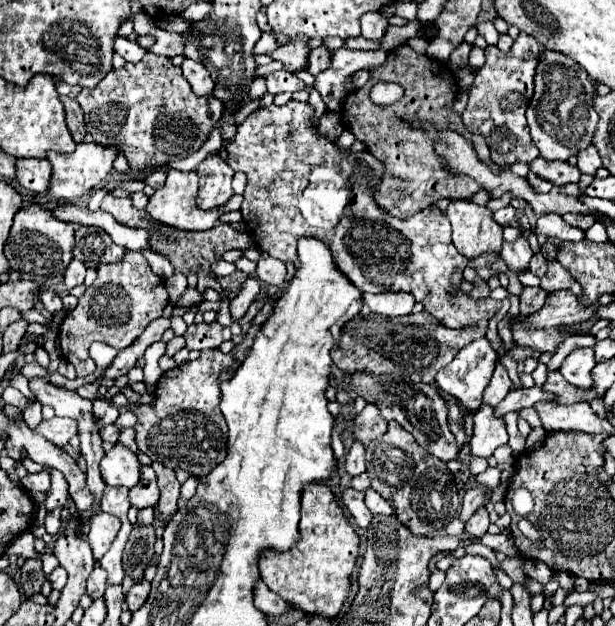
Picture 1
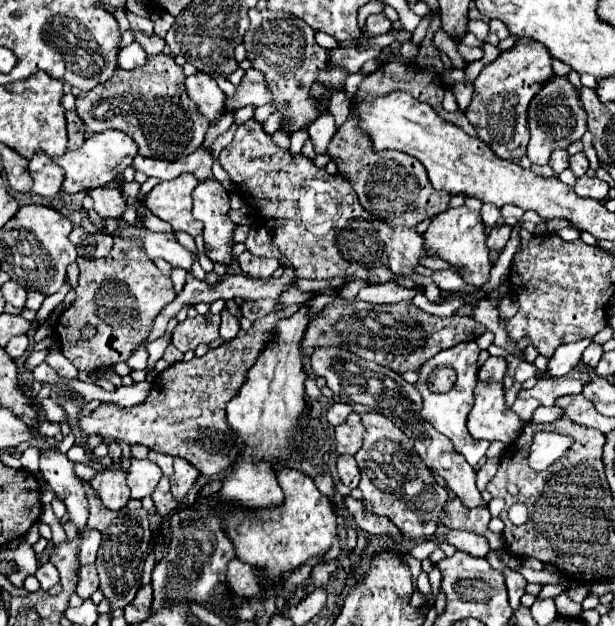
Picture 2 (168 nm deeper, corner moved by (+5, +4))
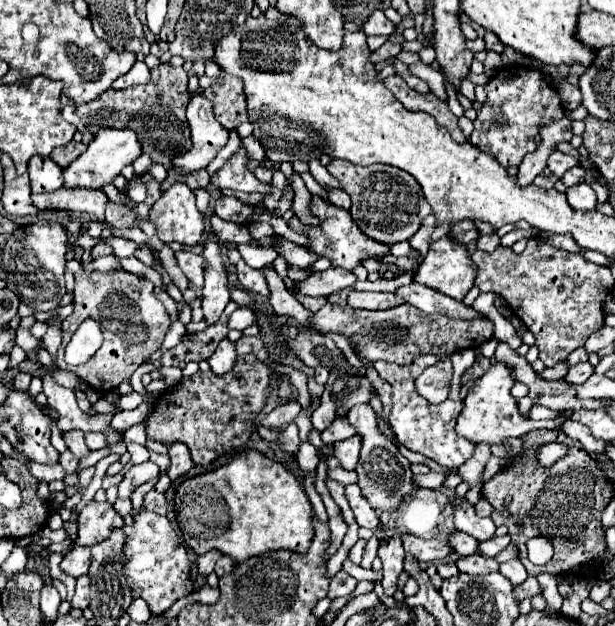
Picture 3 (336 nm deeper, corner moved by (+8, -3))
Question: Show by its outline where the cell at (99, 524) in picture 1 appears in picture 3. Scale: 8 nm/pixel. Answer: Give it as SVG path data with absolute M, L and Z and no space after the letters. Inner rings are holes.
M74 544L74 548L64 556L60 564L60 568L74 578L88 574L88 566L90 566L90 548L84 548L78 544Z

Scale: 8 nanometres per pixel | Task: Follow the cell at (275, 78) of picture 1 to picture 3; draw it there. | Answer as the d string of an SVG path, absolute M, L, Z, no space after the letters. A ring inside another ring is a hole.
M222 74L218 78L218 84L206 88L204 98L208 98L214 104L214 116L216 120L232 130L240 122L246 122L246 94L242 80L230 74Z

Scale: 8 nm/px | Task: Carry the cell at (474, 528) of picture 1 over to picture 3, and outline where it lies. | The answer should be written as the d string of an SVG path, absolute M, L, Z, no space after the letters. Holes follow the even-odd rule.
M472 554L472 556L460 556L456 560L456 566L460 572L466 574L488 574L488 572L496 572L498 570L498 562L494 558L484 558L480 554Z

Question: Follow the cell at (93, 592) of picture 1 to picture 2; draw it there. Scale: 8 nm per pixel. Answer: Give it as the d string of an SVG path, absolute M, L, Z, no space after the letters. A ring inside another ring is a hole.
M85 565L79 571L79 583L77 583L77 595L81 599L89 599L99 587L99 577L95 565Z

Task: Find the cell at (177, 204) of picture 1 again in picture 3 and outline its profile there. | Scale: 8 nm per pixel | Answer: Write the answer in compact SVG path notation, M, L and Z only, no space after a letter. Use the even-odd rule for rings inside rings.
M176 182L152 206L150 222L156 226L158 238L164 244L200 244L200 236L204 232L204 216L198 212L194 202L194 192L184 182Z

